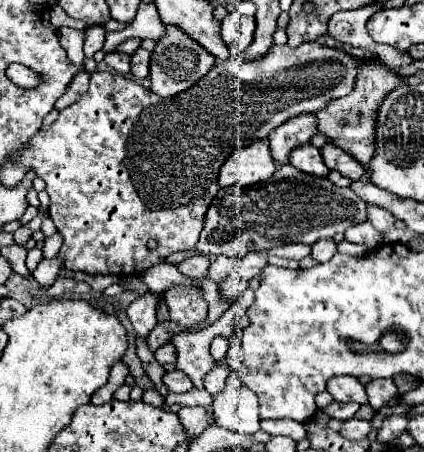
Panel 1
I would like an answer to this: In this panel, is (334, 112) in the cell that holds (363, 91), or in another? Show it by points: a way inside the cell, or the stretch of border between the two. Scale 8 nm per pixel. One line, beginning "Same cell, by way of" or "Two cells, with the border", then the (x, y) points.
Same cell, by way of (347, 102)

